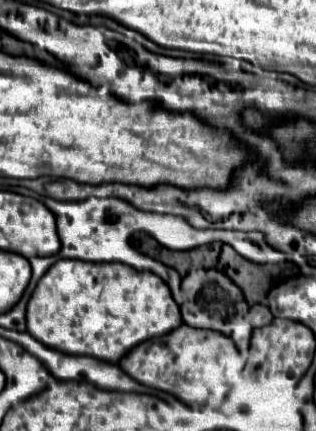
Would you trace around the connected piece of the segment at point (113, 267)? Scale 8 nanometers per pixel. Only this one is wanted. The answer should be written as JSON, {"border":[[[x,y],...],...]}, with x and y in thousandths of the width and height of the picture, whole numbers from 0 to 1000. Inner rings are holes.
{"border":[[[180,603],[142,636],[136,645],[123,650],[117,659],[117,682],[104,673],[104,687],[85,705],[85,766],[92,775],[104,775],[104,784],[117,784],[123,794],[142,794],[142,803],[168,803],[174,812],[193,812],[206,821],[263,821],[263,826],[294,826],[294,831],[320,831],[320,835],[345,835],[345,840],[377,840],[383,826],[396,826],[421,803],[434,803],[440,794],[453,789],[472,789],[472,784],[491,784],[491,780],[516,780],[541,766],[554,766],[560,756],[573,756],[579,742],[573,742],[573,724],[566,724],[566,710],[560,701],[547,696],[541,687],[541,673],[535,664],[509,650],[506,643],[481,631],[440,631],[415,617],[396,617],[396,613],[377,613],[377,608],[256,608],[256,603]]]}

